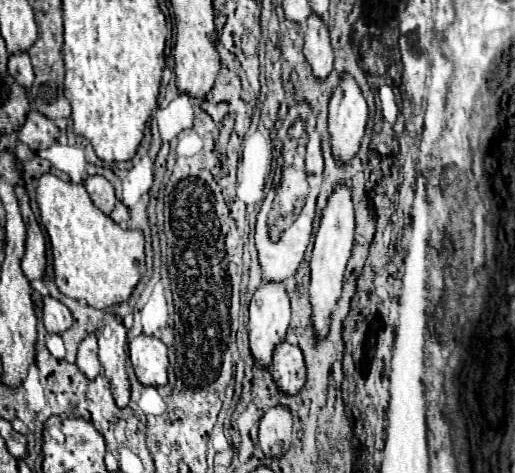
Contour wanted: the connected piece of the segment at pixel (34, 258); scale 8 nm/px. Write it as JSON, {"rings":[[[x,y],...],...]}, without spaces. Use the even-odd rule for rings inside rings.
{"rings":[[[16,186],[16,196],[20,200],[20,210],[22,210],[22,218],[24,224],[28,228],[28,238],[26,238],[26,254],[22,258],[22,270],[26,274],[26,278],[30,280],[42,280],[44,278],[44,270],[46,270],[46,240],[44,234],[28,206],[28,194],[24,190],[24,186]]]}

